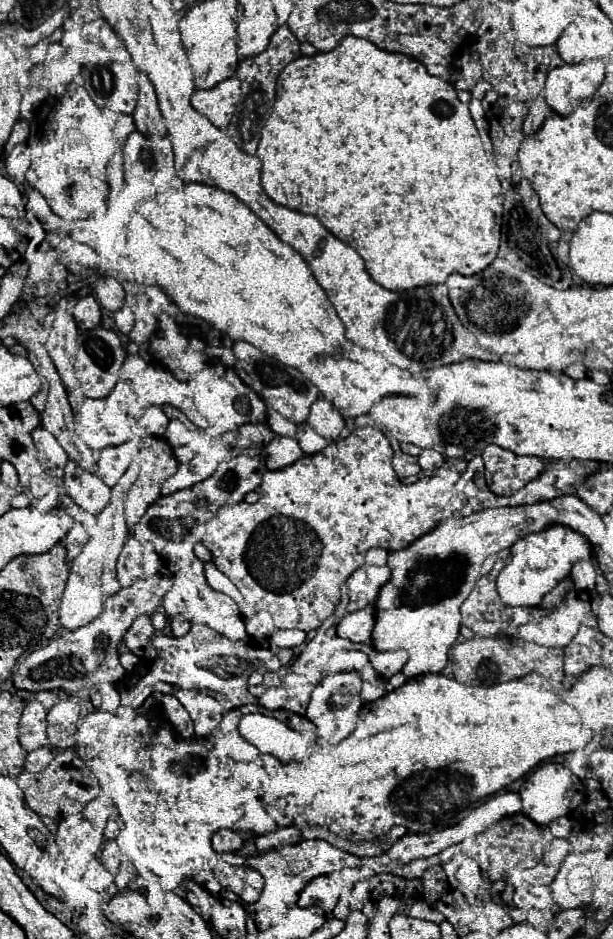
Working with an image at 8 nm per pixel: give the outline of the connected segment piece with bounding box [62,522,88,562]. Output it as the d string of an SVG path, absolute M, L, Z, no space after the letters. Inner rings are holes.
M76 522L76 524L70 528L70 532L62 538L62 546L66 548L66 556L68 556L70 562L74 560L74 556L80 554L82 546L86 544L86 540L88 540L88 534L86 534L84 526Z

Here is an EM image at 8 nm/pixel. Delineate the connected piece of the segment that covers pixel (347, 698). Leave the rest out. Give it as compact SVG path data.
M358 672L326 674L324 680L314 688L312 700L308 704L308 718L316 726L320 744L338 744L340 740L344 740L354 732L360 712L360 696L358 696L360 688L362 688L362 678Z

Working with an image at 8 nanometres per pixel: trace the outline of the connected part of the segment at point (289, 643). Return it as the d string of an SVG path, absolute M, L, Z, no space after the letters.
M276 630L270 638L270 644L278 648L296 648L304 642L304 638L306 634L300 630Z

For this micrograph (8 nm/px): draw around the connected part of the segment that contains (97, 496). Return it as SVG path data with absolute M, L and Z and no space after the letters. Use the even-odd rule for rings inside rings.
M80 472L74 476L64 476L64 492L86 512L98 514L110 500L110 488L94 472Z

